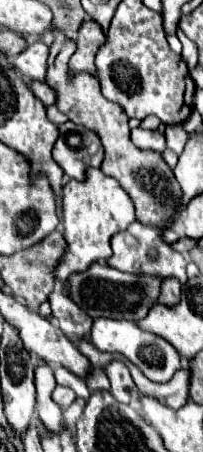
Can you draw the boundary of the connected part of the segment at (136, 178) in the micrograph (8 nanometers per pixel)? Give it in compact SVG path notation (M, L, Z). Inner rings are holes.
M53 30L53 44L49 54L49 68L47 68L47 84L55 90L55 106L75 124L87 126L95 130L101 138L101 144L105 148L105 158L101 164L101 172L115 178L123 190L133 200L137 220L141 224L167 224L167 220L173 220L179 212L179 182L173 176L173 170L165 164L163 156L159 152L151 150L139 150L129 140L129 126L127 126L127 114L119 104L109 102L99 88L99 80L91 76L89 72L81 72L73 78L67 76L67 62L71 54L75 52L75 42L67 38L61 30Z

